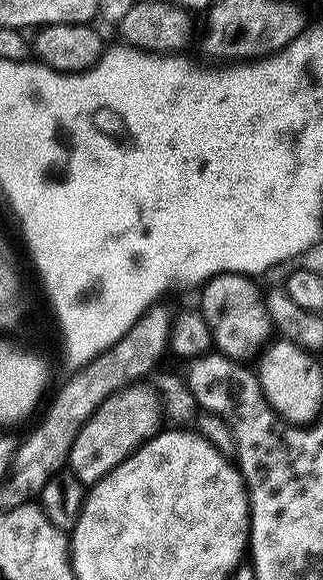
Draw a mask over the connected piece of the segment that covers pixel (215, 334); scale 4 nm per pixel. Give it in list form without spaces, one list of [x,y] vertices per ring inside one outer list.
[[[228,273],[214,275],[202,284],[198,310],[211,330],[211,337],[218,354],[236,361],[258,356],[268,342],[267,334],[273,331],[271,319],[267,315],[261,291],[254,287],[252,280],[245,275]]]

